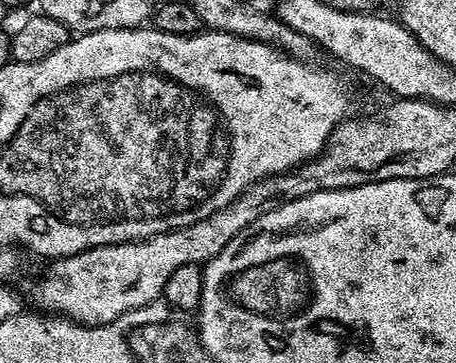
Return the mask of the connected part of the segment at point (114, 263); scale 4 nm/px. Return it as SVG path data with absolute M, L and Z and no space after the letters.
M191 224L190 226L184 226L183 228L179 228L177 230L179 232L185 232L183 236L175 236L175 230L173 230L173 236L171 236L171 230L168 230L162 234L156 234L154 238L143 238L139 242L116 242L110 246L96 246L90 250L84 250L78 254L73 254L70 256L70 258L56 259L56 261L50 265L53 267L51 267L50 270L47 271L46 274L43 275L42 278L39 279L38 282L33 286L33 302L35 305L37 305L34 307L36 307L38 311L44 312L46 315L68 318L69 321L83 326L107 326L116 323L118 320L121 320L117 318L123 317L128 310L141 310L144 308L144 306L151 305L156 298L160 299L165 293L165 285L167 284L167 280L171 280L171 276L175 276L175 272L179 272L179 268L183 268L184 266L201 266L202 264L211 261L211 259L217 255L216 252L209 250L209 248L218 246L218 248L222 250L222 248L225 247L223 244L223 236L221 236L221 234L219 234L219 236L217 236L217 234L215 234L215 236L211 236L211 234L207 236L207 234L205 234L207 230L211 230L211 228L209 228L209 224L207 224L207 226L201 226L201 232L197 232L195 224Z

